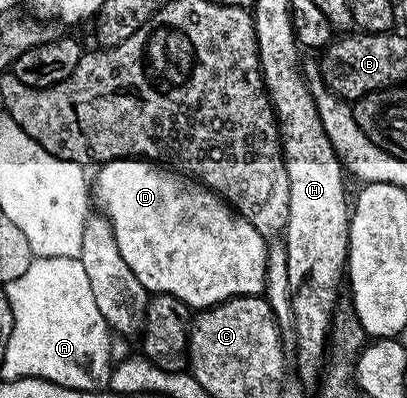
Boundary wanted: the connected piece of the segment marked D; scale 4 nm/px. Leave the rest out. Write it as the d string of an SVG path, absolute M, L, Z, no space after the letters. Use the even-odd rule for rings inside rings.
M143 159L110 161L107 162L106 167L97 169L100 170L96 173L96 181L94 177L95 204L96 201L100 204L99 212L107 217L108 222L112 225L114 239L118 243L118 251L122 251L122 259L126 259L126 267L130 267L130 271L134 271L138 283L142 283L142 287L148 290L149 294L165 293L171 297L177 297L185 305L196 311L207 311L213 305L219 305L222 301L229 301L232 297L254 297L263 294L264 280L266 279L266 271L268 270L269 242L266 240L265 234L258 232L220 194L213 193L207 185L201 185L199 181L171 167L165 168L163 164L154 161Z

